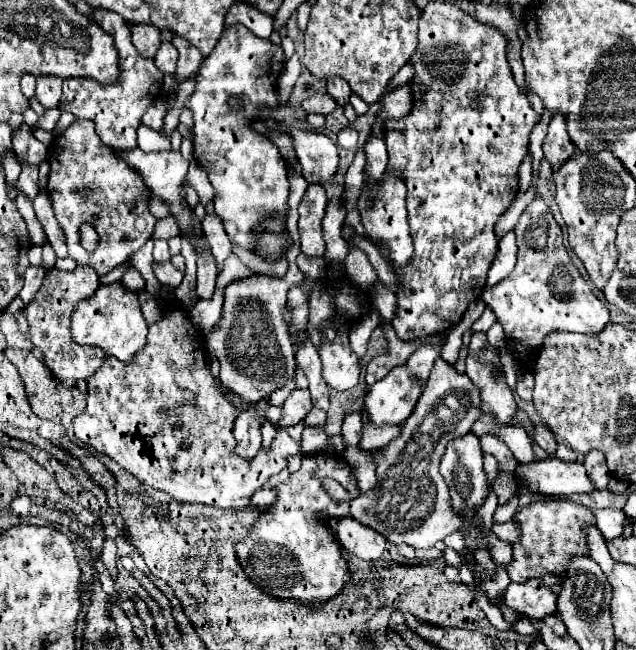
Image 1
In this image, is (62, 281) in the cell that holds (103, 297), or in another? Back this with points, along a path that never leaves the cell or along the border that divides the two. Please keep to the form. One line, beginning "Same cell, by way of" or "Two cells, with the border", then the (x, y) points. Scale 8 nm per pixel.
Two cells, with the border (101, 285), (96, 289), (94, 295), (76, 305), (75, 311), (71, 316), (70, 331), (72, 339), (76, 343), (83, 346), (100, 347), (107, 356)

